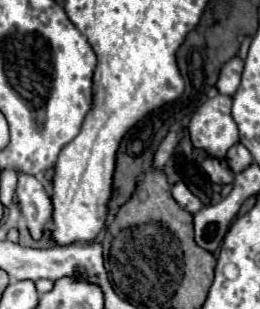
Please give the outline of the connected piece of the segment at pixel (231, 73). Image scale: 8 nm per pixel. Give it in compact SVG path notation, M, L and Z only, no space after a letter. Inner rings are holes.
M238 57L230 59L230 61L220 69L216 89L218 89L222 95L234 95L236 89L238 89L238 85L240 85L242 69L244 69L244 61L242 61L242 59L238 59Z

